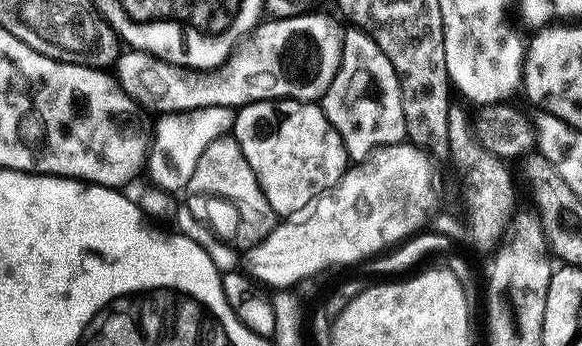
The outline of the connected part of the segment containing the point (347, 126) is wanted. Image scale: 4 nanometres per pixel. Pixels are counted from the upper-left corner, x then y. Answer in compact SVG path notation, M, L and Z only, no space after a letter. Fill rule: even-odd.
M359 29L345 30L340 68L334 81L330 81L330 85L319 100L319 104L326 113L330 125L334 125L338 137L342 137L342 145L346 149L349 160L359 161L380 147L391 143L405 142L400 78L394 73L394 65L390 65L386 53L382 53L382 49L378 49L378 45L374 45L374 41L364 31Z

